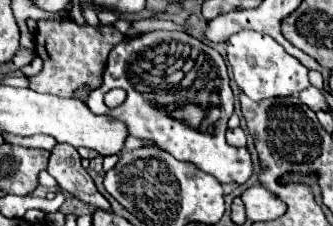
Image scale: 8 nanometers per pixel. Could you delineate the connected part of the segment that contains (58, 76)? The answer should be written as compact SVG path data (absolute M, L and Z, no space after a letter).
M71 18L63 20L39 20L37 32L35 32L35 50L45 60L47 52L47 66L43 62L43 70L35 76L29 76L29 88L37 92L49 92L65 98L75 98L75 92L81 88L95 90L101 86L101 78L95 78L95 74L101 74L105 68L105 58L113 44L125 40L125 34L117 32L113 26L99 26L93 28L89 24L79 26Z

